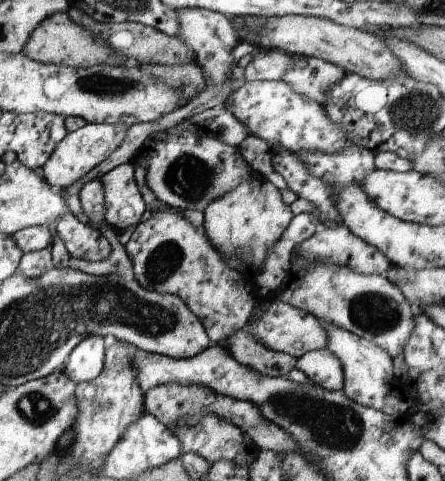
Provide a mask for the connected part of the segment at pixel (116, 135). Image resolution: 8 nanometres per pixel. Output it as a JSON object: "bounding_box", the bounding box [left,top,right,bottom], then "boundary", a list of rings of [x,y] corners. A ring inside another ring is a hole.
{"bounding_box":[43,122,129,189],"boundary":[[[123,122],[120,124],[88,123],[81,129],[68,134],[57,144],[53,153],[43,166],[45,179],[57,188],[65,189],[77,180],[81,180],[92,169],[101,165],[111,153],[113,153],[124,140],[129,126]]]}

